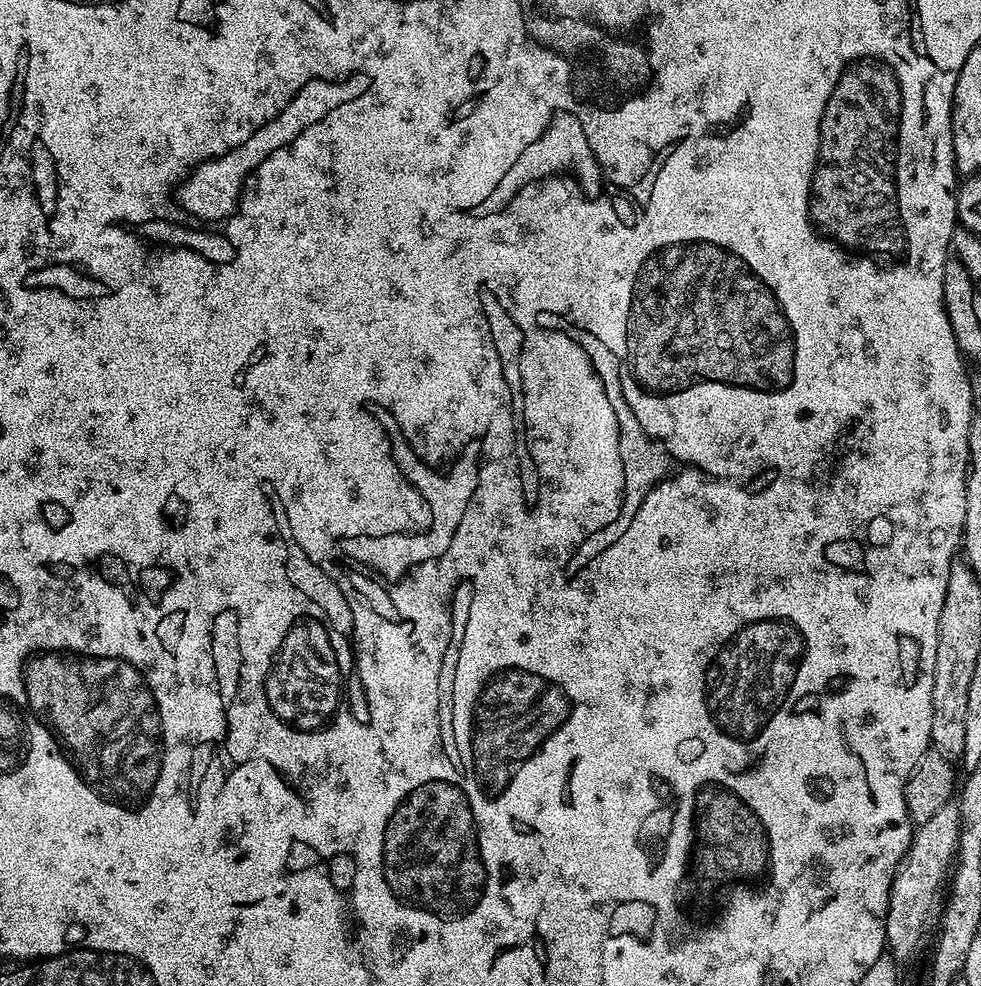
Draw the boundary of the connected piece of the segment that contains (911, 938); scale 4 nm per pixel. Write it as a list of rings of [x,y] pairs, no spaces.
[[[956,802],[941,806],[932,815],[930,822],[919,825],[913,831],[910,846],[896,867],[888,891],[884,938],[892,960],[912,960],[923,950],[924,939],[927,938],[928,931],[930,936],[938,920],[938,913],[942,907],[942,889],[954,864],[959,837],[960,805]]]

